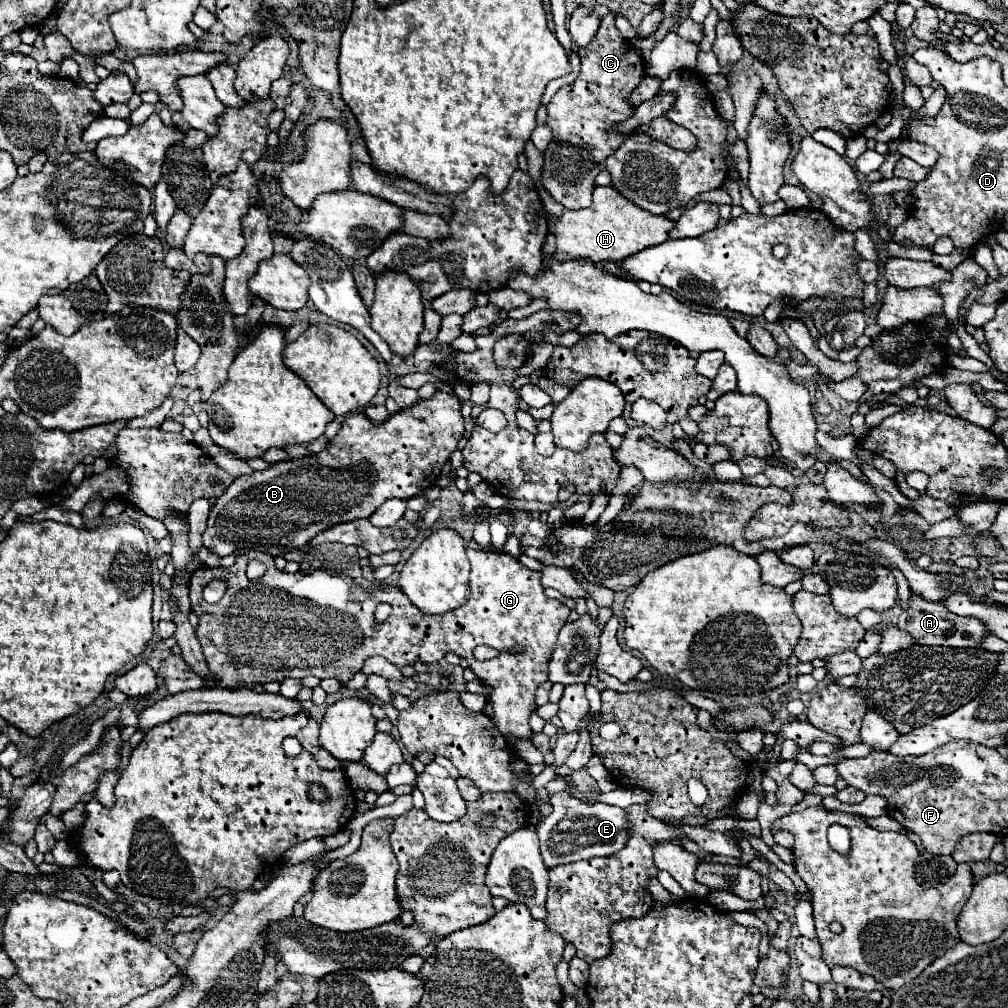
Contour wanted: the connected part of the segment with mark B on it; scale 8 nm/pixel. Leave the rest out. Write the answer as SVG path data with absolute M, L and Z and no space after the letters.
M436 391L430 399L418 399L414 405L400 409L382 423L370 421L362 411L352 413L342 421L338 435L324 451L300 457L296 461L268 463L268 469L264 471L236 477L212 505L202 543L220 557L232 555L232 551L256 543L302 549L318 533L338 523L370 517L388 499L408 501L410 497L432 487L442 473L442 465L456 451L462 433L464 419L460 415L460 401L444 391Z

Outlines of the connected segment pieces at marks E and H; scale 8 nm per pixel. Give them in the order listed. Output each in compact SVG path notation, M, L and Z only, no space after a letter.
M568 791L550 793L550 805L554 811L538 825L538 837L540 837L540 849L544 857L544 865L556 867L566 865L580 859L592 859L592 857L608 857L624 849L628 835L628 815L620 807L612 807L606 803L594 803L588 805L584 801L578 801Z
M596 187L592 191L592 205L586 209L564 209L562 215L550 217L550 233L556 237L558 247L554 257L564 263L568 259L586 257L594 263L602 261L622 261L628 255L634 255L646 247L668 241L668 231L672 221L664 215L652 215L626 197L622 197L614 187Z

